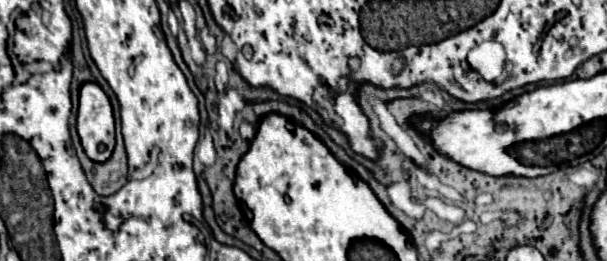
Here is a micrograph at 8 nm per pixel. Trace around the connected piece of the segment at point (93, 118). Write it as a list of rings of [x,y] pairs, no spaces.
[[[86,82],[80,86],[78,136],[84,152],[94,162],[106,162],[114,150],[114,116],[104,90]]]

